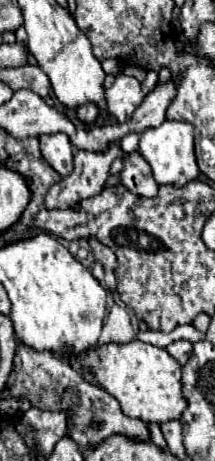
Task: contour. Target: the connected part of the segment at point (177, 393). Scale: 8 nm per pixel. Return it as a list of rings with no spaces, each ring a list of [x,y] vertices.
[[[133,339],[125,345],[101,343],[95,349],[87,349],[87,353],[79,353],[79,361],[81,361],[81,371],[91,373],[95,377],[97,385],[119,401],[121,411],[127,417],[137,417],[137,419],[143,419],[149,423],[165,423],[171,419],[179,419],[187,407],[187,401],[181,393],[181,365],[161,347],[143,343],[139,339]]]

